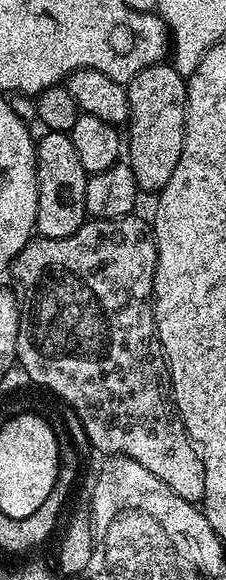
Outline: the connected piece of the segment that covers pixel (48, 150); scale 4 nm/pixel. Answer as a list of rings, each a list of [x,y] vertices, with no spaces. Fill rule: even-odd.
[[[67,132],[43,133],[44,137],[36,140],[36,185],[38,186],[38,210],[36,211],[36,232],[45,240],[57,240],[74,234],[86,223],[86,182],[90,173],[78,159],[78,150],[74,150],[74,142]]]

